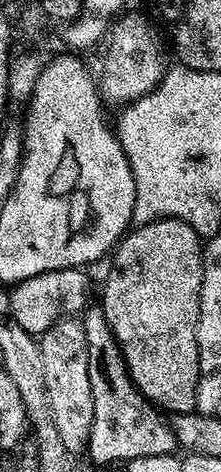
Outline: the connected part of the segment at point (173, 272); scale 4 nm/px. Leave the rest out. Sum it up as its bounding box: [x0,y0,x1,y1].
[101,220,204,413]

